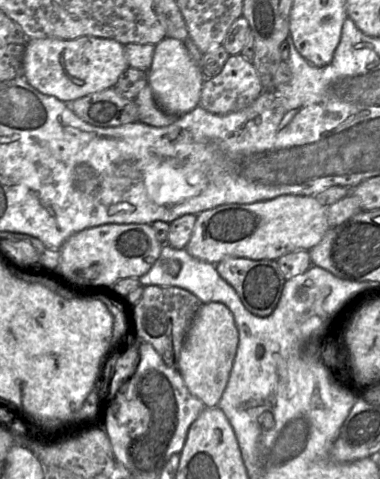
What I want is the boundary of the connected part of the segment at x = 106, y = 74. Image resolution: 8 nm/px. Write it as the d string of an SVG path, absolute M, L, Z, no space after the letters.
M83 36L73 40L29 39L22 77L42 94L68 104L92 93L113 88L119 76L129 68L124 46L112 39Z

